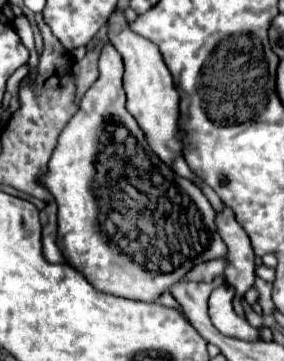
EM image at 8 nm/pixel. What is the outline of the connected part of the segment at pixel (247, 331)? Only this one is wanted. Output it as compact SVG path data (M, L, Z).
M223 282L221 286L217 286L211 296L209 296L209 318L213 322L213 326L225 334L225 336L233 336L239 340L263 340L261 338L261 328L253 328L247 324L247 320L239 318L233 312L231 300L233 300L233 288Z

